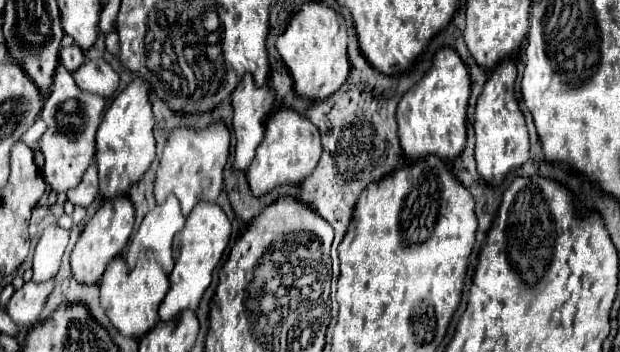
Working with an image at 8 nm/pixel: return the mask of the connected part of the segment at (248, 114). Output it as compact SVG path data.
M244 75L242 81L238 83L238 87L232 93L232 107L234 107L234 119L232 119L232 127L234 127L234 135L236 135L236 155L234 155L234 167L240 171L246 171L248 165L252 163L258 145L262 143L264 137L264 119L270 113L270 109L276 105L274 103L274 89L270 85L264 87L256 87L252 81L252 75Z

